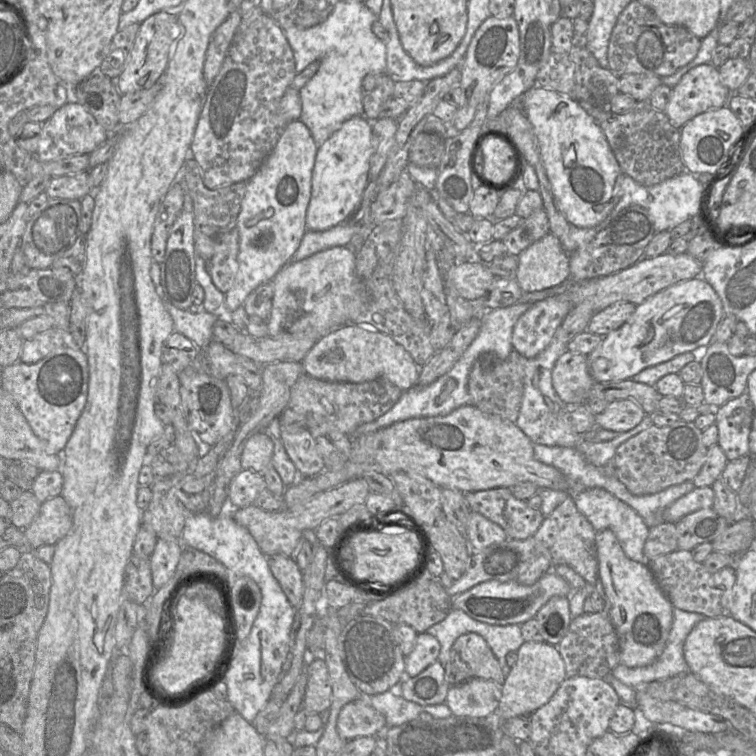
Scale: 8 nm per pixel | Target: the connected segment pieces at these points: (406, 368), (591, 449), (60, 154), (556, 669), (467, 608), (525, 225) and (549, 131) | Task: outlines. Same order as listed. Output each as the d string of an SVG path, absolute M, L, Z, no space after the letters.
M346 324L321 337L301 361L304 373L312 378L339 383L362 383L386 379L403 392L417 385L419 367L389 335L378 330Z
M554 335L551 343L534 358L528 359L515 350L511 351L507 359L510 360L512 364L519 365L524 372L524 392L516 425L533 444L574 448L579 451L589 463L598 468L603 468L612 460L616 449L621 444L646 430L651 425L654 425L652 416L646 414L635 428L619 434L616 438L610 441L592 442L591 439L587 438L587 435L585 436L585 434L577 434L573 432L563 422L563 405L565 405L565 403L563 403L557 395L552 385L552 371L559 354L557 335Z
M70 100L42 124L36 157L42 162L63 159L73 155L89 155L109 137L106 130L81 104Z
M525 641L516 653L517 661L502 685L502 697L498 705L502 720L531 715L549 702L566 679L565 664L557 646Z
M549 570L536 583L530 586L519 584L516 580L500 582L490 580L452 598L452 608L464 611L471 618L492 625L521 625L536 617L537 612L553 597L570 597L572 589L565 579Z
M543 208L534 211L529 217L521 218L518 226L501 240L508 254L518 256L532 243L550 233L548 217Z
M535 85L514 105L519 105L531 123L539 151L558 206L570 225L590 228L602 222L621 196L623 174L598 122L576 100L555 90Z

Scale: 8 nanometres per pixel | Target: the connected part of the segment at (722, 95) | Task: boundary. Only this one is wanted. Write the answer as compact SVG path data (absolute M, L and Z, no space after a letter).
M710 63L701 64L689 70L671 89L671 98L664 112L671 124L681 129L695 116L725 106L731 94L721 83L718 69Z

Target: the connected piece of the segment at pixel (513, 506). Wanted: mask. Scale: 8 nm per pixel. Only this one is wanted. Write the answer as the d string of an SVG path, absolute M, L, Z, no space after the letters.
M495 488L465 493L471 511L499 525L508 538L525 540L533 536L545 517L512 494L511 488Z

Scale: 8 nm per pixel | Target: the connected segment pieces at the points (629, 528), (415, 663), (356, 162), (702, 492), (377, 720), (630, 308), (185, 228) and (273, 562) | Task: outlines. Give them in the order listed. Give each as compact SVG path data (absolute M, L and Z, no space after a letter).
M602 488L588 489L572 498L577 510L587 518L596 532L611 530L629 559L648 565L643 548L650 528L632 507Z
M424 632L417 635L413 651L405 657L405 676L415 677L438 660L440 643L431 634Z
M365 116L347 120L318 148L312 178L312 192L306 213L306 228L325 231L345 222L361 202L369 183L372 155L372 121Z
M695 487L664 510L663 522L677 523L681 518L692 512L712 508L713 503L714 491L712 487Z
M365 697L346 704L337 719L337 732L344 741L362 736L378 736L386 728L385 717Z
M617 302L600 312L596 312L590 319L585 331L600 336L622 326L635 311L636 305L631 302Z
M185 190L182 210L175 220L166 244L166 252L161 266L161 285L165 299L181 310L189 310L193 304L196 280L196 251L194 247L194 206L193 200Z
M275 555L268 558L271 572L289 602L294 608L299 608L303 599L303 572L291 556Z

